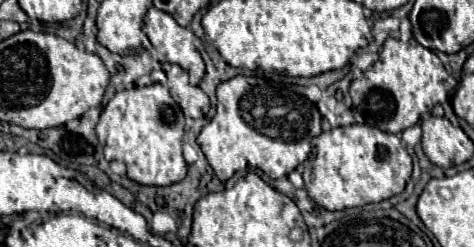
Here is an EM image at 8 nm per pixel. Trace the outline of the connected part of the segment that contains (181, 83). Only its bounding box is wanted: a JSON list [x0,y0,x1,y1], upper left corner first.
[166,65,210,119]

